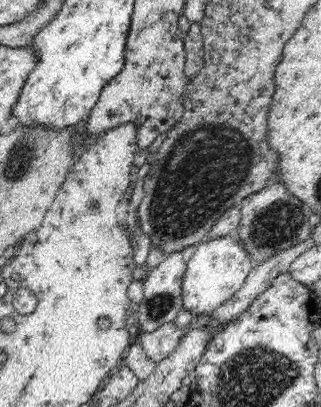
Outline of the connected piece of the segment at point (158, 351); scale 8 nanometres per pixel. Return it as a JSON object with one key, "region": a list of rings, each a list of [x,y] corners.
{"region":[[[169,322],[151,333],[141,332],[134,340],[143,346],[143,350],[152,361],[159,363],[177,349],[181,337],[187,335],[191,327],[178,327],[176,323]]]}

